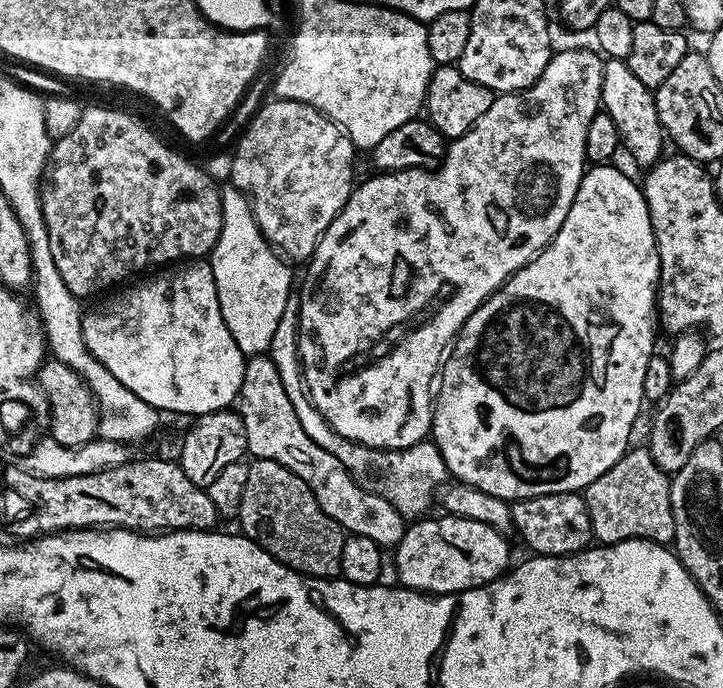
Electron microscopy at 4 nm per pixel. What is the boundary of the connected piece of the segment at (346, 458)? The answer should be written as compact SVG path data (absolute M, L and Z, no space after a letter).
M299 295L288 297L286 310L282 310L282 319L278 321L278 327L274 329L274 338L270 338L270 346L266 355L272 359L274 366L278 366L278 378L282 378L282 386L286 386L286 394L290 394L290 402L294 406L294 414L298 414L298 422L302 422L302 430L322 446L322 450L334 454L342 466L357 478L364 478L369 472L376 479L375 491L395 506L404 517L411 517L412 508L420 504L427 496L435 497L449 483L448 467L438 450L438 446L431 439L418 442L409 448L390 448L381 450L368 448L365 444L359 444L346 439L342 434L334 432L322 418L320 411L313 406L312 401L306 395L304 386L304 370L300 367L300 351L298 350L298 326L297 319L300 315Z

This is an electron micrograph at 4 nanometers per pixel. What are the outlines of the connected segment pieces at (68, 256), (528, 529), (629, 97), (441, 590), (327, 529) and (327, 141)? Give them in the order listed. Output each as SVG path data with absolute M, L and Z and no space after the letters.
M85 107L74 130L53 143L40 185L50 254L54 254L54 266L58 266L62 282L66 282L66 290L77 298L96 296L99 292L108 294L149 270L189 258L211 257L218 234L222 234L220 193L217 181L201 165L199 168L179 156L130 113L120 108Z
M559 492L558 494L542 494L534 498L517 500L512 504L512 526L515 535L524 539L524 544L537 556L569 556L571 552L581 552L593 543L594 537L590 526L590 514L586 510L583 495L575 492Z
M604 60L600 103L603 111L608 112L610 118L614 118L623 151L632 155L634 163L641 164L641 169L647 170L662 159L666 152L666 133L658 118L656 97L653 89L642 86L639 78L631 72L627 60Z
M439 515L433 520L409 523L400 541L394 545L396 576L400 579L397 581L403 587L445 596L489 584L508 571L509 537L505 533L461 516Z
M253 459L248 464L246 490L242 490L238 523L240 523L239 531L243 535L248 536L258 546L262 546L262 550L269 552L278 562L302 573L303 576L317 576L323 580L340 576L342 546L346 535L344 527L334 522L334 518L330 518L330 514L326 514L322 506L318 506L318 498L314 498L310 486L306 486L306 482L302 482L302 478L294 474L294 470L286 470L286 466L278 462Z
M272 98L269 104L264 104L257 110L256 117L249 122L236 152L231 153L230 184L247 196L261 234L277 253L283 254L289 261L304 262L316 253L322 234L330 222L334 222L342 206L346 206L348 195L352 193L352 155L352 139L329 116L324 116L314 106L297 100Z

